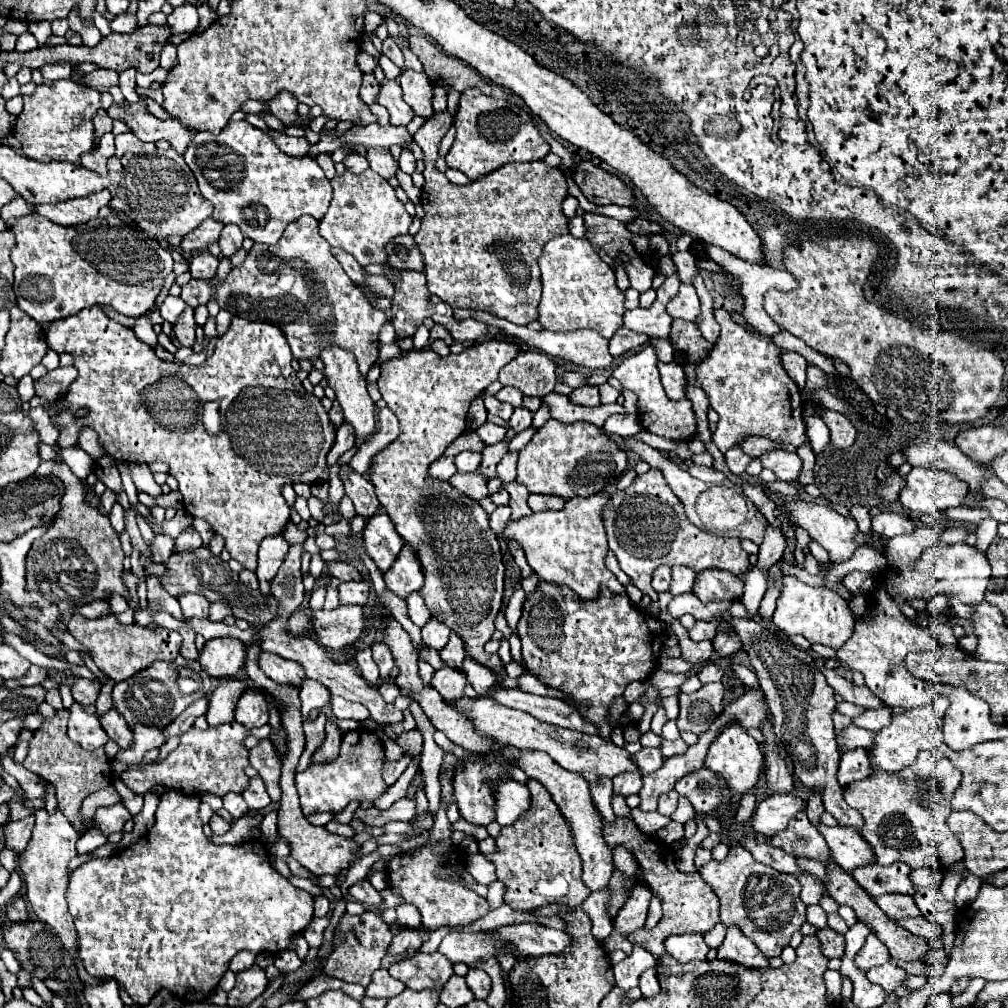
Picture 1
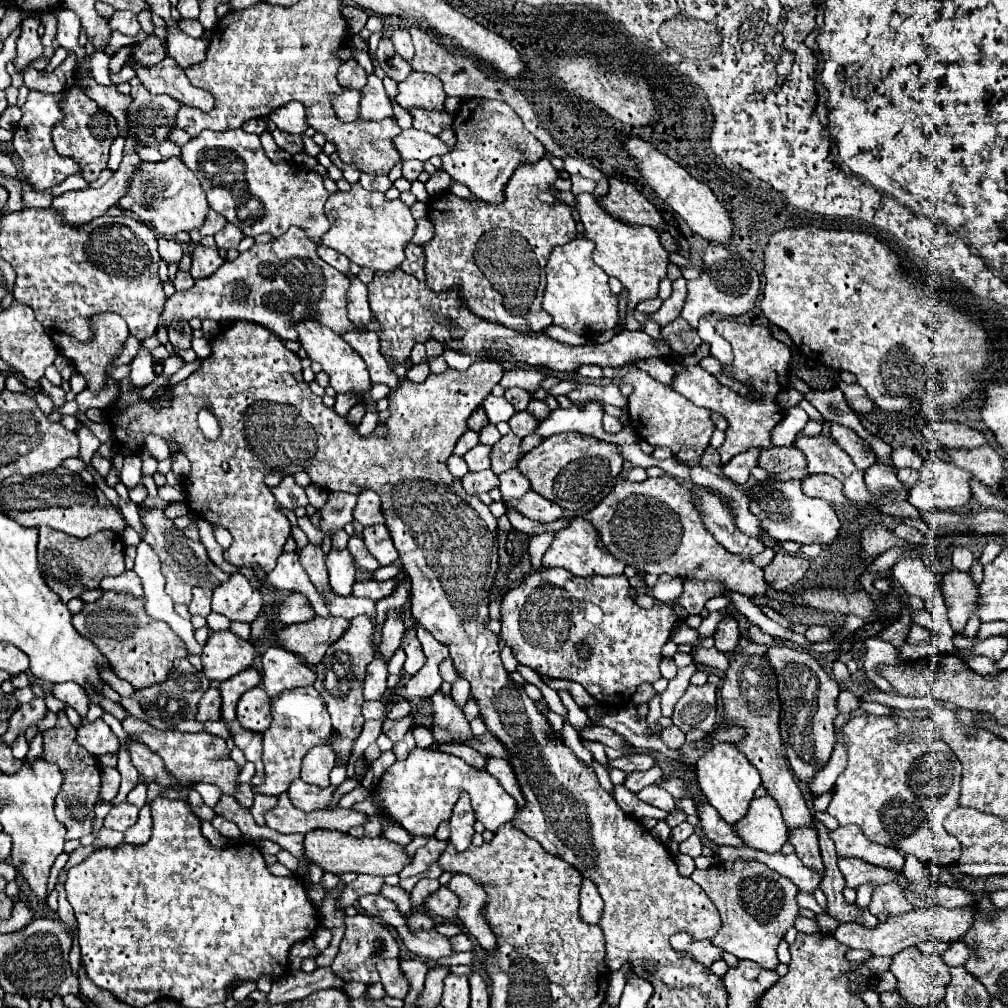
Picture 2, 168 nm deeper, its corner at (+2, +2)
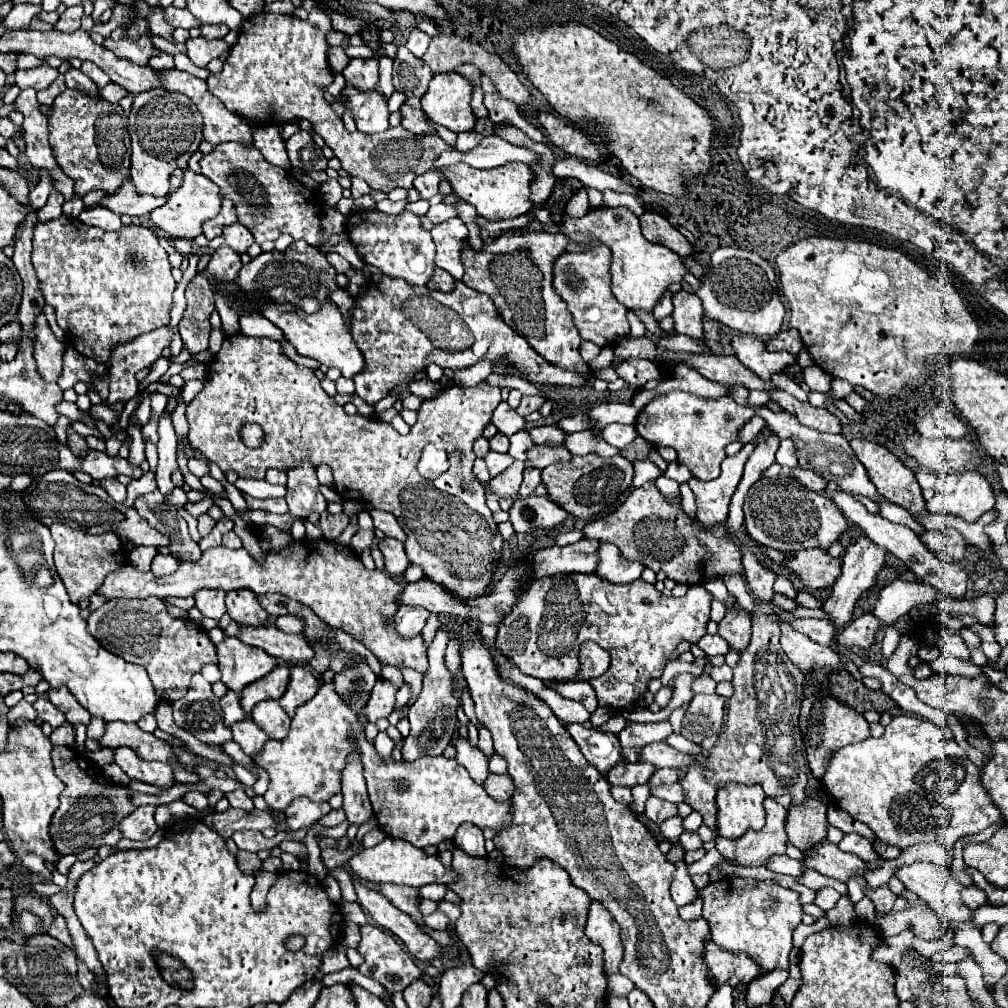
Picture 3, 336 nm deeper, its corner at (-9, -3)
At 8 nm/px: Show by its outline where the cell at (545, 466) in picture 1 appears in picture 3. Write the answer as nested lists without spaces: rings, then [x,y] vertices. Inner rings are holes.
[[[588,453],[572,455],[570,461],[554,463],[542,469],[542,483],[548,489],[548,497],[554,499],[564,511],[578,519],[590,521],[592,517],[600,515],[604,507],[614,505],[618,501],[618,497],[630,487],[632,475],[632,463],[626,457],[600,457],[596,453]]]

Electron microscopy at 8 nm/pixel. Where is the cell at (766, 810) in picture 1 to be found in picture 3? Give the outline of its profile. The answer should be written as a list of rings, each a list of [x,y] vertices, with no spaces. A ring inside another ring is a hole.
[[[772,797],[764,801],[766,809],[766,825],[762,831],[750,829],[742,837],[730,841],[724,837],[716,837],[718,851],[726,857],[736,861],[738,865],[766,865],[772,855],[780,855],[786,851],[786,815],[788,809],[778,805]]]

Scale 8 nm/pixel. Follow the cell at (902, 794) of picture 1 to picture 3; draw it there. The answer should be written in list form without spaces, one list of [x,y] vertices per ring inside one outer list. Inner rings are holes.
[[[896,715],[878,739],[868,737],[860,743],[838,749],[830,759],[830,767],[822,777],[822,785],[844,811],[866,823],[880,841],[902,849],[920,843],[938,843],[940,847],[954,853],[954,843],[962,835],[984,831],[1000,819],[990,795],[978,781],[978,767],[956,743],[952,731],[928,719],[910,715]]]

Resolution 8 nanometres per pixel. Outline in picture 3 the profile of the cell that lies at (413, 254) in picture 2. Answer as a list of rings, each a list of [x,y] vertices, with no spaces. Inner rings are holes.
[[[434,267],[434,275],[428,281],[428,287],[438,289],[438,291],[450,291],[450,289],[454,289],[454,277],[448,271]]]

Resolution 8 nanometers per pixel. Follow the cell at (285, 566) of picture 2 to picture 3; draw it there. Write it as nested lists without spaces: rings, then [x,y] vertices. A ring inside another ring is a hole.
[[[381,664],[381,676],[392,681],[398,689],[400,689],[404,683],[400,670],[390,665]]]

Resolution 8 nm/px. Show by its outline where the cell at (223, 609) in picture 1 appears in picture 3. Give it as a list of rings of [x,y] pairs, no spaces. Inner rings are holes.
[[[250,589],[230,591],[226,595],[226,609],[232,621],[240,625],[264,625],[268,621],[268,613],[258,603],[256,593],[250,593]]]

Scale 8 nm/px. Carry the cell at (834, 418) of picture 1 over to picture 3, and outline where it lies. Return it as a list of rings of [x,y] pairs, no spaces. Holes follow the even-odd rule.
[[[852,439],[852,441],[850,441],[850,447],[852,447],[852,451],[856,453],[858,461],[866,467],[870,481],[876,485],[876,489],[878,489],[884,497],[888,497],[888,499],[894,501],[896,505],[908,509],[910,513],[922,513],[922,511],[926,509],[926,507],[924,507],[922,489],[920,489],[920,485],[916,483],[914,473],[912,473],[892,451],[888,451],[886,447],[882,447],[882,445],[878,445],[878,443],[866,441],[866,439]]]

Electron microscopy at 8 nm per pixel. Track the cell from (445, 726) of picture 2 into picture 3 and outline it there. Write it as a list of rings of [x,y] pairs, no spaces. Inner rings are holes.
[[[466,737],[456,739],[454,747],[456,747],[456,761],[458,761],[462,767],[468,769],[470,777],[472,777],[476,783],[482,785],[484,779],[486,779],[488,773],[490,773],[490,771],[488,771],[488,763],[486,763],[486,755],[484,755],[478,747],[470,745],[470,741],[468,741]]]

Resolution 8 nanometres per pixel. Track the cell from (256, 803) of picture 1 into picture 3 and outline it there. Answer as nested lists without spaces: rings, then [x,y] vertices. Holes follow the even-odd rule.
[[[236,789],[236,791],[232,791],[232,793],[226,793],[226,799],[230,801],[230,807],[242,809],[242,811],[250,811],[250,809],[254,809],[252,799],[250,799],[242,789]]]

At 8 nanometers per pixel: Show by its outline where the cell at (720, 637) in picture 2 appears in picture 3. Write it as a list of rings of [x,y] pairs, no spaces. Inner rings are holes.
[[[732,605],[726,617],[718,623],[718,635],[728,643],[730,649],[744,651],[750,643],[750,613],[738,605]]]

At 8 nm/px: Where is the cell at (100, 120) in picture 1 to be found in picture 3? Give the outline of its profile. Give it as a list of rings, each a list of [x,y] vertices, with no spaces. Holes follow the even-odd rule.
[[[66,89],[54,99],[48,117],[50,147],[62,171],[74,179],[74,193],[86,195],[92,189],[114,193],[120,181],[130,177],[130,135],[128,117],[118,103],[94,101],[78,89]]]

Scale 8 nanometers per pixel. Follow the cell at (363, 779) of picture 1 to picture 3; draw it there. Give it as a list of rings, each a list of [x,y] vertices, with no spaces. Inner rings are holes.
[[[296,797],[286,809],[286,817],[288,817],[290,829],[302,829],[302,827],[318,821],[320,817],[324,817],[330,811],[332,811],[330,803],[314,803],[308,797]]]

